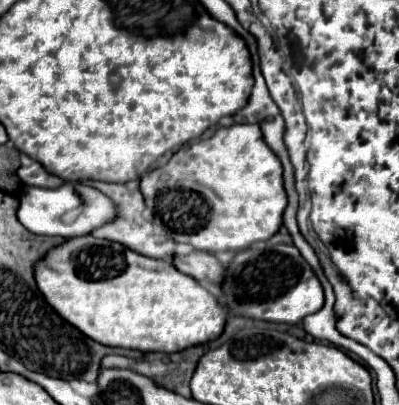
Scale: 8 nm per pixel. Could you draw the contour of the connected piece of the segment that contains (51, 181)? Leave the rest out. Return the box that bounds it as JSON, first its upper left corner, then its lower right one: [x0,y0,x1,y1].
[18,161,64,187]

